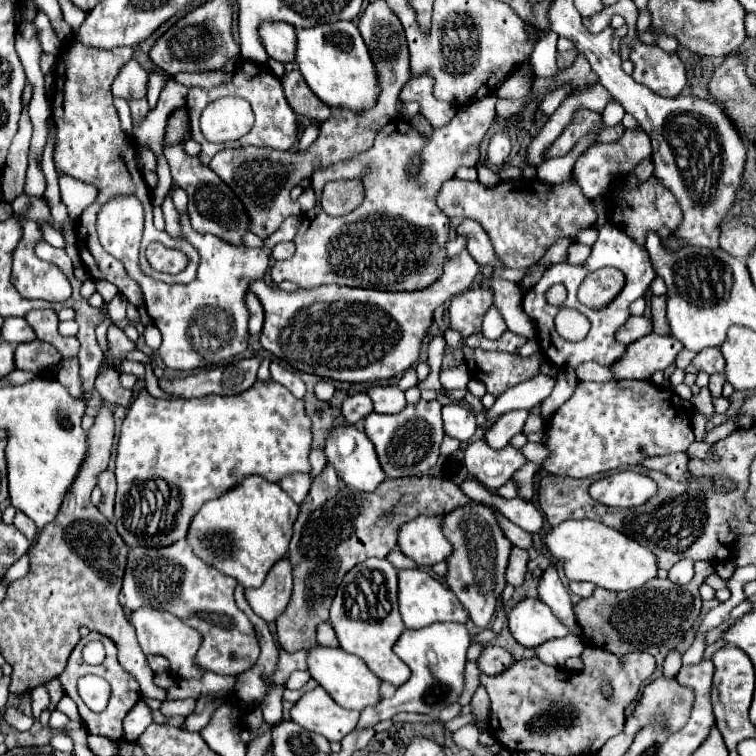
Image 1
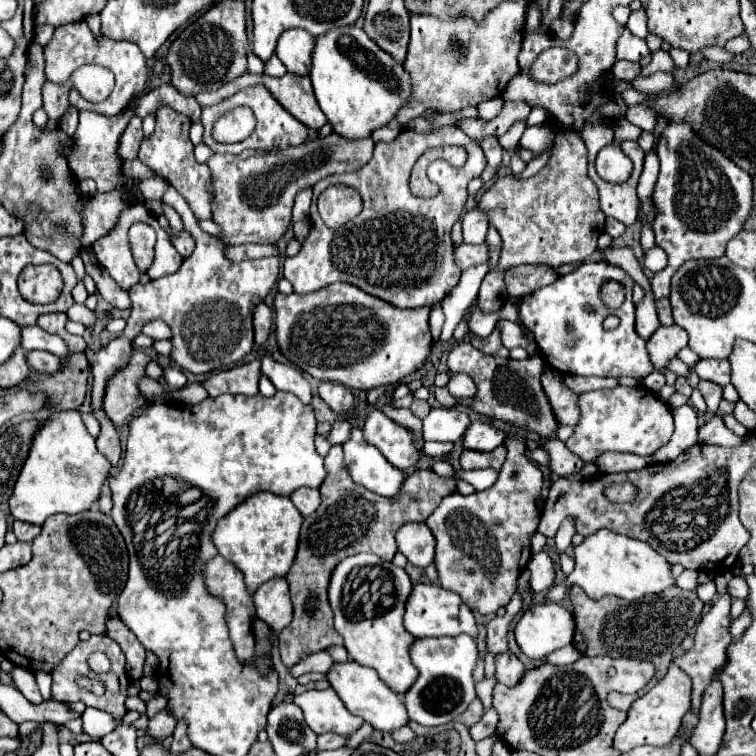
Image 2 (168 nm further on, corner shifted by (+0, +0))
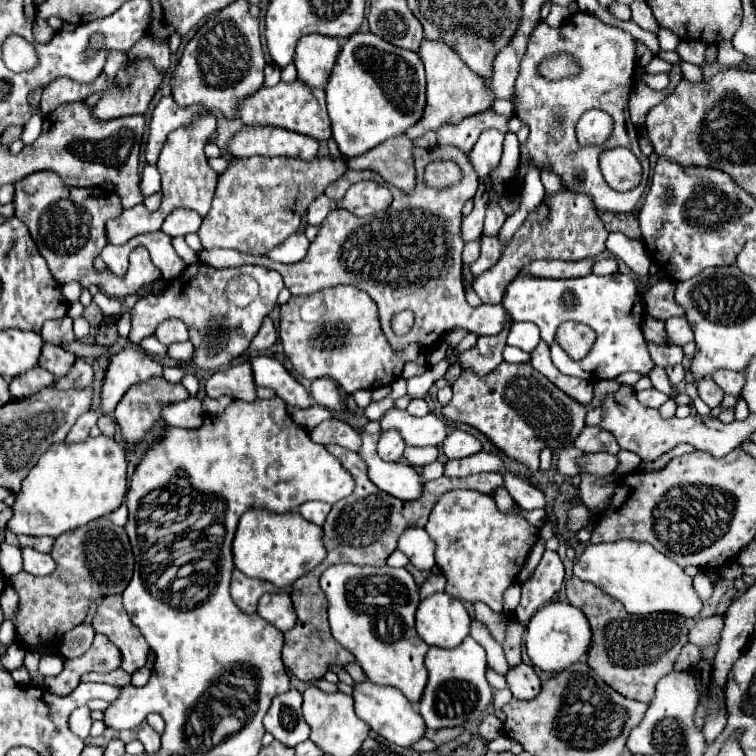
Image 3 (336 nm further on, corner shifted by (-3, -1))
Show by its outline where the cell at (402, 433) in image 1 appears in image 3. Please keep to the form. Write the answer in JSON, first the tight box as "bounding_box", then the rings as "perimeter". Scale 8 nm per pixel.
{"bounding_box":[378,430,404,462],"perimeter":[[[390,430],[390,434],[382,434],[380,442],[378,442],[378,454],[382,460],[390,460],[396,462],[402,458],[404,452],[404,442],[400,434],[394,434],[394,430]]]}

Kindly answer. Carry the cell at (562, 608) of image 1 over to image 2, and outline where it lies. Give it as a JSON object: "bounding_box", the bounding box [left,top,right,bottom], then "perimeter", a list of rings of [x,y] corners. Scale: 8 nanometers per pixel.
{"bounding_box":[555,521,575,555],"perimeter":[[[565,521],[559,529],[559,533],[555,535],[555,549],[557,549],[557,555],[563,555],[567,551],[567,547],[571,545],[571,537],[575,533],[575,527],[571,525],[571,521]]]}

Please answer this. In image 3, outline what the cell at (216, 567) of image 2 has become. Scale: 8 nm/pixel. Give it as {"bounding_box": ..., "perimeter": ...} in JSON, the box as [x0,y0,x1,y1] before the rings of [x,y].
{"bounding_box":[230,570,294,612],"perimeter":[[[234,570],[232,574],[232,584],[230,584],[230,592],[232,592],[232,598],[234,602],[246,610],[246,612],[256,612],[256,604],[258,604],[258,598],[262,594],[276,594],[276,592],[286,592],[288,596],[292,596],[294,588],[288,586],[284,590],[278,590],[276,586],[272,586],[270,582],[264,582],[264,580],[256,580],[256,578],[248,578],[246,574],[242,574],[240,570]]]}

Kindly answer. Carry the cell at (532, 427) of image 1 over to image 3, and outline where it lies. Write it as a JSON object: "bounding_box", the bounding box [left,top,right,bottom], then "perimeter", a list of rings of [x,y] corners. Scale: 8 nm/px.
{"bounding_box":[426,490,538,612],"perimeter":[[[452,490],[446,492],[432,508],[426,532],[436,542],[436,564],[446,578],[446,592],[464,602],[484,602],[494,612],[502,612],[502,594],[516,582],[518,572],[524,566],[524,560],[532,546],[538,540],[538,528],[528,524],[518,514],[502,514],[496,508],[494,498],[486,498],[474,490]]]}

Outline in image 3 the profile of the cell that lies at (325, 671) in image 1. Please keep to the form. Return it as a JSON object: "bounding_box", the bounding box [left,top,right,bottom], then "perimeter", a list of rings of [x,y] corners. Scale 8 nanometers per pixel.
{"bounding_box":[354,682,426,748],"perimeter":[[[372,682],[356,684],[354,686],[354,710],[358,718],[362,718],[378,736],[402,748],[410,748],[426,732],[426,724],[422,716],[418,714],[418,710],[414,710],[414,706],[404,698],[400,690],[390,688],[390,686],[378,686]]]}

